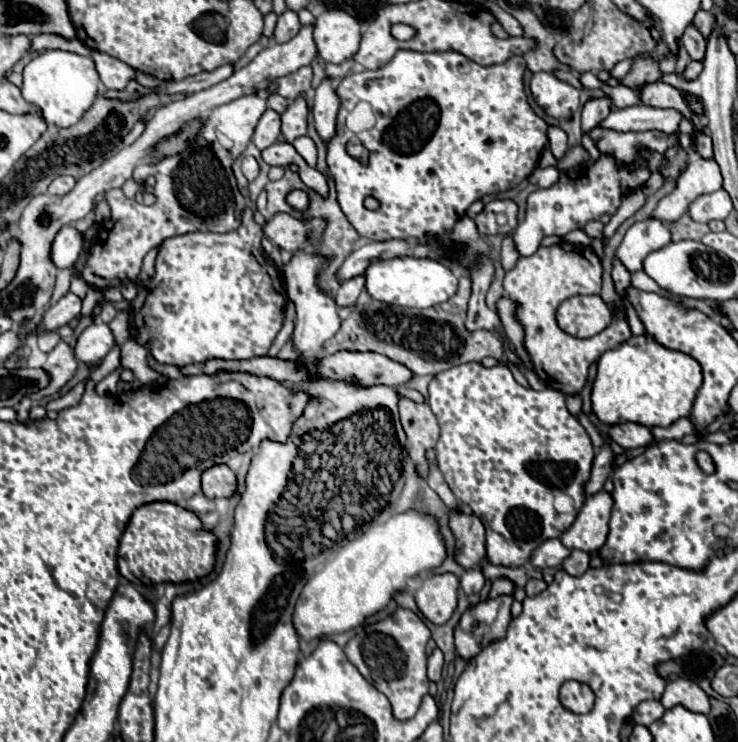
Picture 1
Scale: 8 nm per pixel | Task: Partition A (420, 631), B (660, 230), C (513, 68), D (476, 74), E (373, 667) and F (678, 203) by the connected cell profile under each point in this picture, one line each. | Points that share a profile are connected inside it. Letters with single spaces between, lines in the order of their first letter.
A E
B
C D
F

